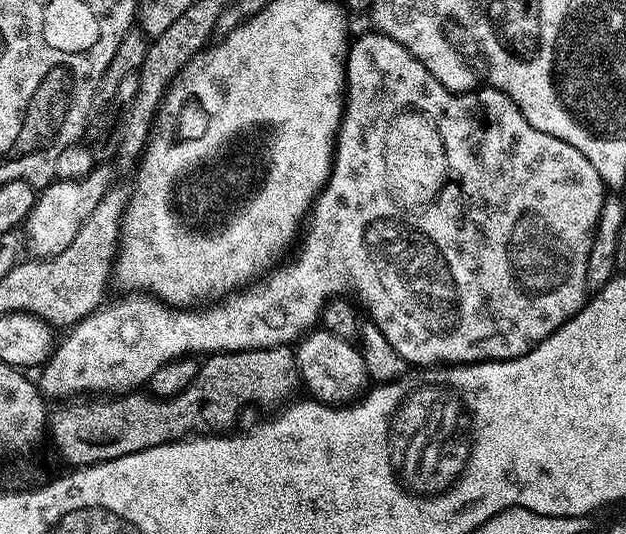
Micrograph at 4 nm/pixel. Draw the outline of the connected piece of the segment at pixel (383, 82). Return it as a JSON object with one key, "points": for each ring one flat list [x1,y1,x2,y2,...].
{"points":[[379,33,371,34,361,39,353,38,348,48,348,60,344,63,344,115,340,119,340,132,336,134,332,169,312,204,310,216,303,228,299,240,300,256,289,263,281,262,263,277,241,286,240,290,223,296,219,301,195,309,174,307,147,293,124,293,119,296,121,299,113,303,105,302,91,315,73,324,67,332,69,335,61,343,59,340,48,362,43,364,38,386,49,400,64,401,85,393,124,393,129,388,139,388,147,384,148,378,159,367,172,359,196,353,192,351,253,351,263,347,295,344,301,336,320,323,320,310,325,303,344,293,344,290,360,295,361,305,368,310,367,318,376,323,378,329,382,329,386,341,390,341,392,348,410,365,489,363,499,359,513,359,537,347,543,339,550,337,550,333,554,333,566,320,573,319,584,308,590,295,586,285,586,261,590,257,590,245,606,194,606,184,598,177,598,169,594,169,594,165,590,165,590,161,586,161,586,157,582,157,574,145,566,145,566,141,558,141,558,137,550,137,542,133,542,129,534,129,534,125,522,117,518,105,514,105,506,93,487,85,463,93,448,91,428,72,426,65,422,65,422,61,398,45,398,41]]}

